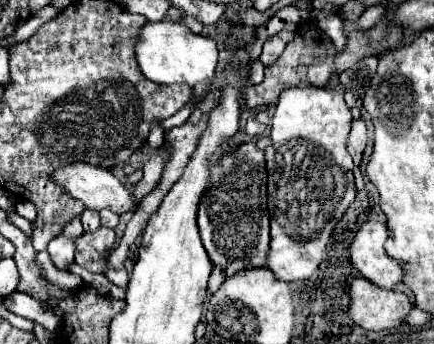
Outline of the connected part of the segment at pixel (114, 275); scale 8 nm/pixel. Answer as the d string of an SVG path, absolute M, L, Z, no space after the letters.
M119 269L119 271L107 271L105 275L107 275L107 279L109 279L113 285L117 285L117 287L121 287L121 289L125 289L127 283L129 283L127 271L125 271L125 269Z

